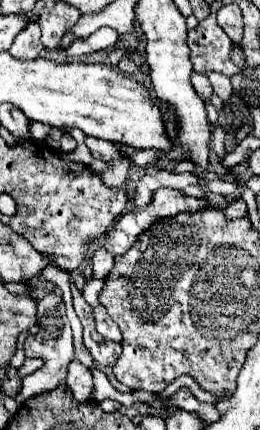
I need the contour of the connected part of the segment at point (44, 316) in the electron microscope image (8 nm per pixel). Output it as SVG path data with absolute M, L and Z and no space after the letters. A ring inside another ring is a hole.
M51 291L51 293L45 293L39 299L39 303L37 303L37 327L39 327L39 333L35 337L25 339L25 347L35 347L35 357L45 359L45 365L39 371L31 373L29 377L21 379L23 389L17 395L19 403L23 403L29 397L39 395L43 391L55 389L65 379L67 367L73 361L73 335L71 335L71 327L69 327L67 315L65 315L65 301L63 301L63 297L59 293Z

